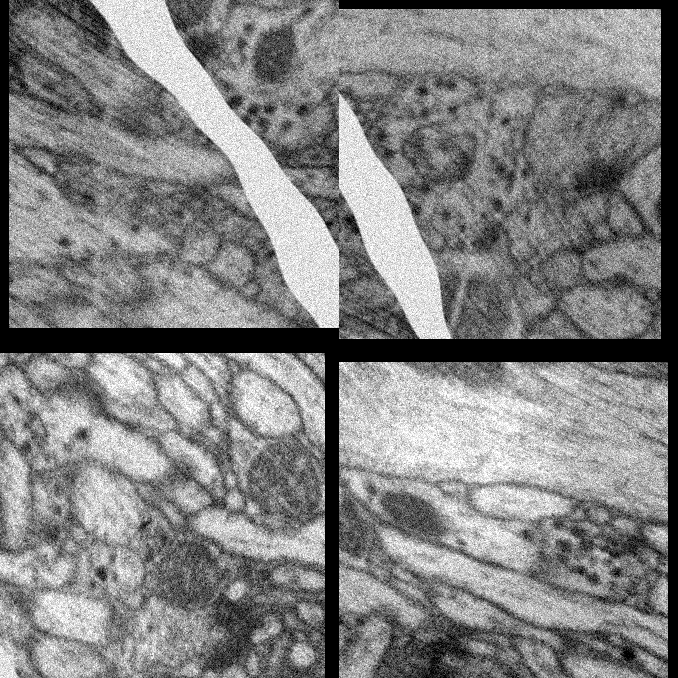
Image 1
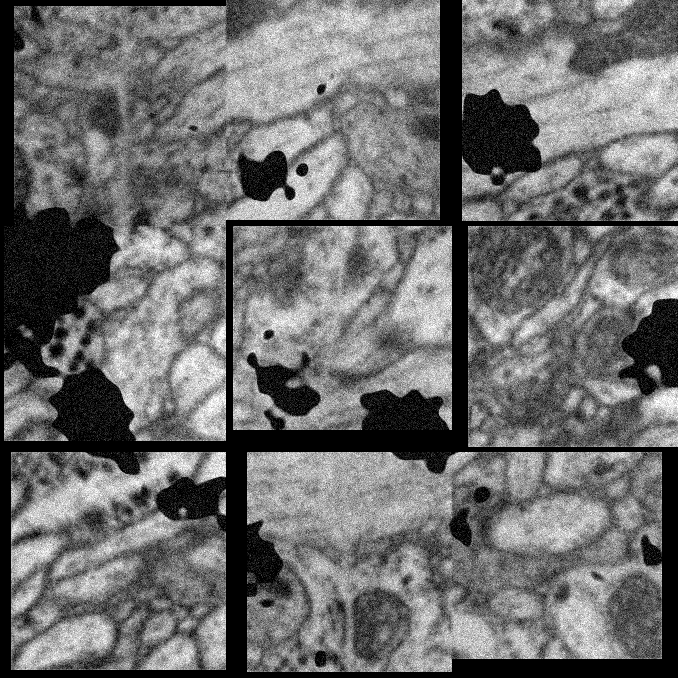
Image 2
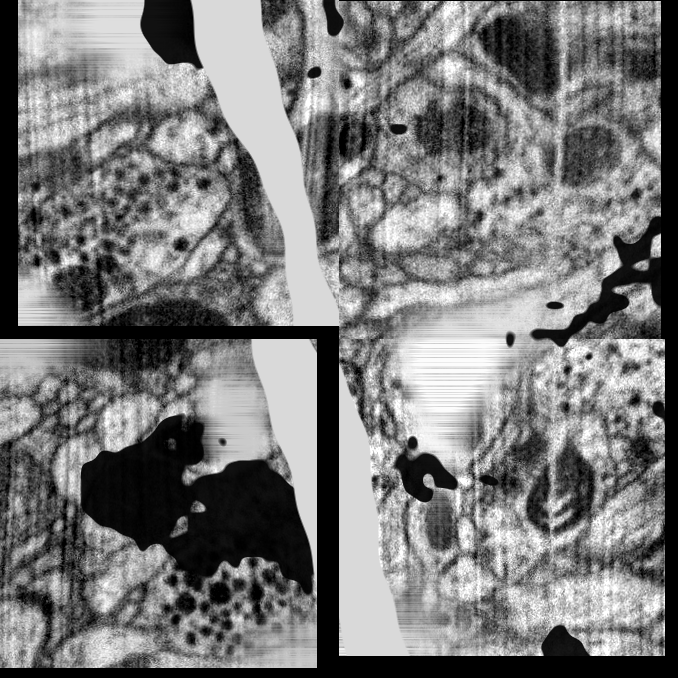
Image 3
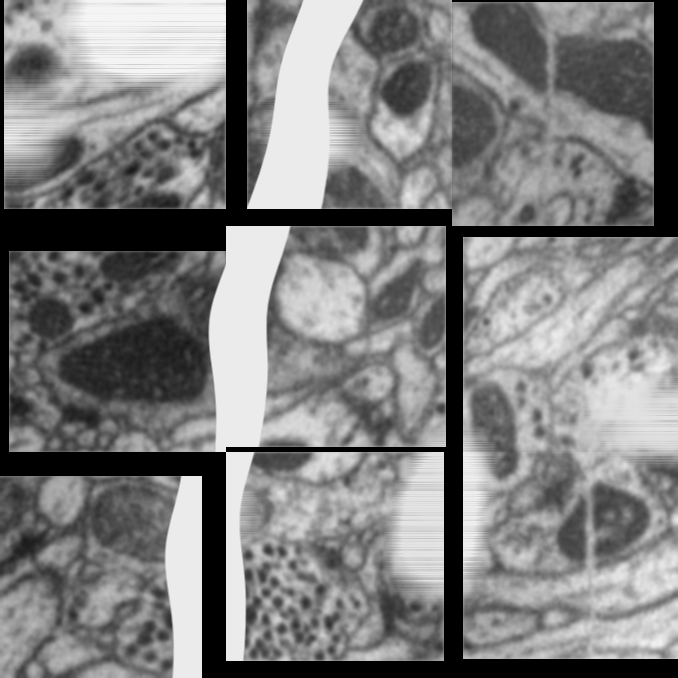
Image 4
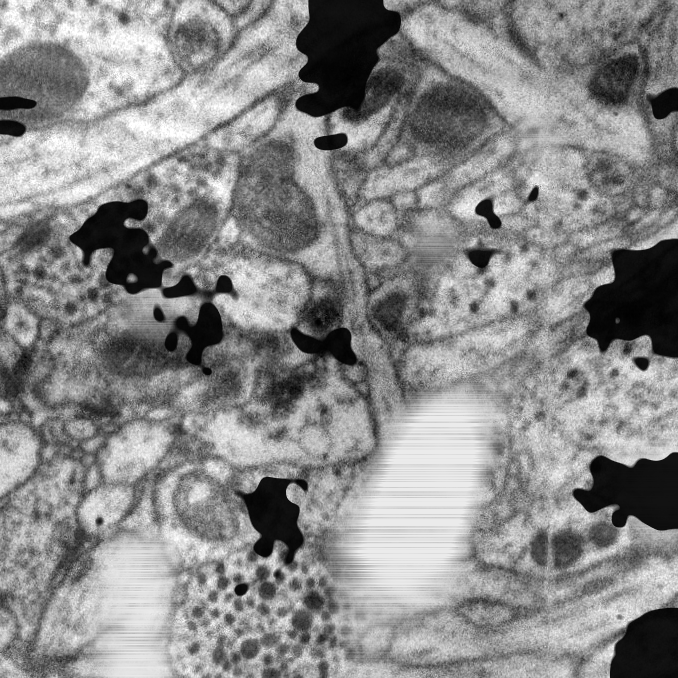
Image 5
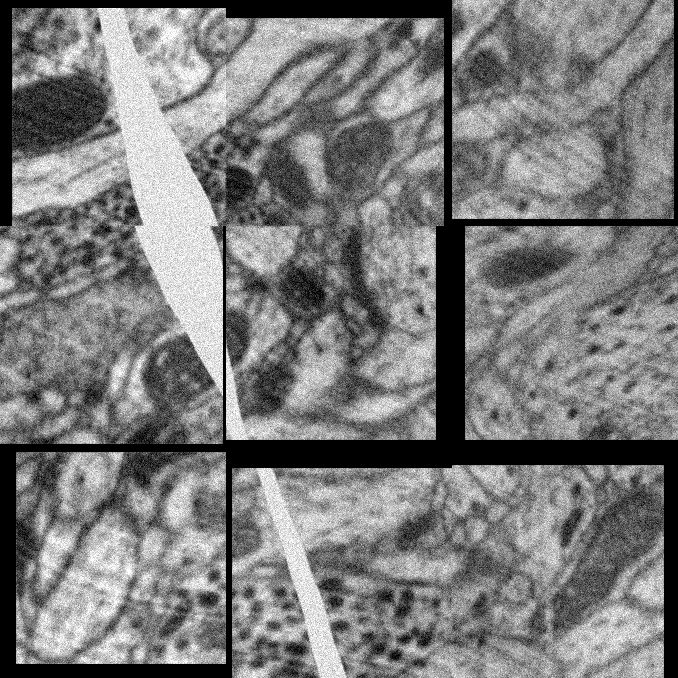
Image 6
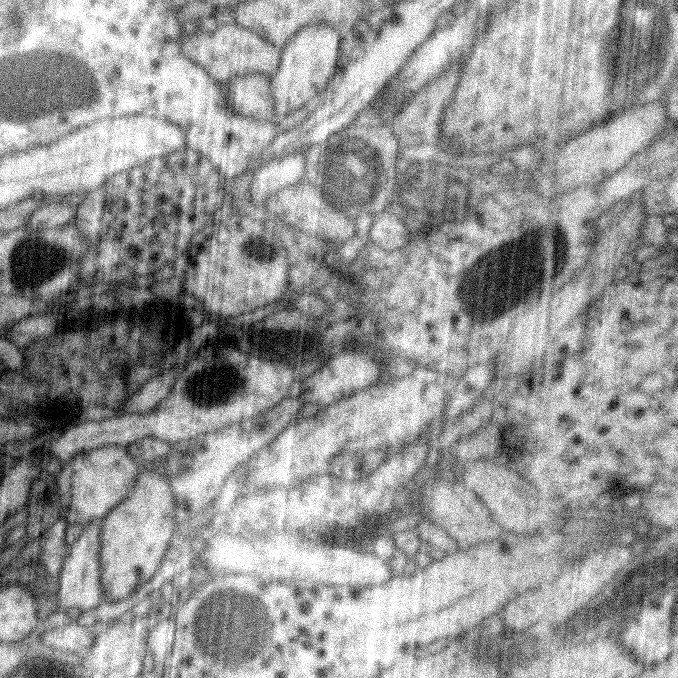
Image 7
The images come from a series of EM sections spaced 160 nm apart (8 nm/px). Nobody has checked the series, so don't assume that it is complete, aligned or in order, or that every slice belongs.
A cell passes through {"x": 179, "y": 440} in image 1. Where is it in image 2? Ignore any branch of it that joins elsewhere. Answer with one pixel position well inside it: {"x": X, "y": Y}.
{"x": 549, "y": 317}

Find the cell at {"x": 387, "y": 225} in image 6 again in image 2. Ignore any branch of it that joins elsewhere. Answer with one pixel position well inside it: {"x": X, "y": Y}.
{"x": 349, "y": 201}

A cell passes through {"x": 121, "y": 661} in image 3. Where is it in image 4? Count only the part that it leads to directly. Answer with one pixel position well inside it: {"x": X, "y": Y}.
{"x": 61, "y": 655}

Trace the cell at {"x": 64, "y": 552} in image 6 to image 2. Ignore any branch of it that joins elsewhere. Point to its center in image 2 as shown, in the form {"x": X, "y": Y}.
{"x": 173, "y": 663}

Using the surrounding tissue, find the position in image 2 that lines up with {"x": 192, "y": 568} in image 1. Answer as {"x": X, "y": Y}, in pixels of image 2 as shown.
{"x": 605, "y": 343}

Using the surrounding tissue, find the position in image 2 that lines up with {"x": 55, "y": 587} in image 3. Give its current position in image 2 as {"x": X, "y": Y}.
{"x": 569, "y": 354}

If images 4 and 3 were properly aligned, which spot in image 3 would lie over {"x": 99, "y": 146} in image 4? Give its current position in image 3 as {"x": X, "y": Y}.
{"x": 105, "y": 157}

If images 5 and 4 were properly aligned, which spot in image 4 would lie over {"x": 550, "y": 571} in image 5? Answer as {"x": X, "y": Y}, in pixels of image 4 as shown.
{"x": 592, "y": 568}

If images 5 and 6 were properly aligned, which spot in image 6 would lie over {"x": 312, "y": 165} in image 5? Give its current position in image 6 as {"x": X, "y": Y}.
{"x": 327, "y": 149}

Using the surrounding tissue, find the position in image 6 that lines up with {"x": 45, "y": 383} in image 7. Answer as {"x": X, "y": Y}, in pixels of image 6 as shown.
{"x": 12, "y": 364}

